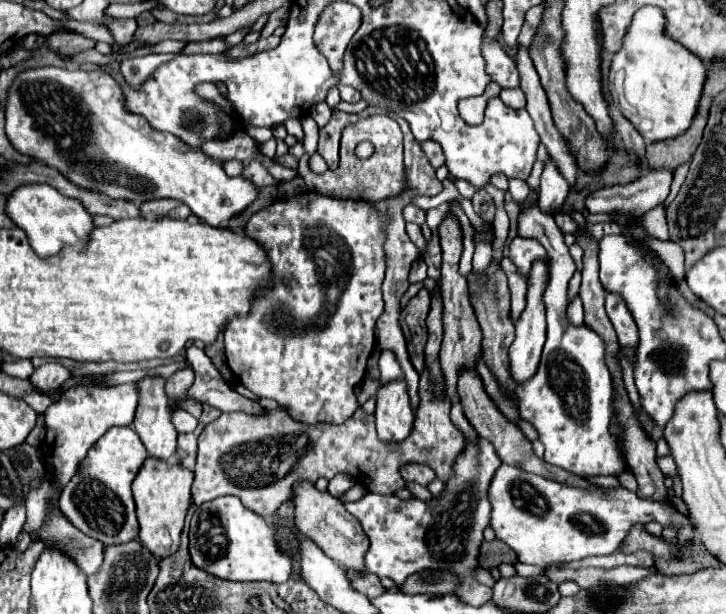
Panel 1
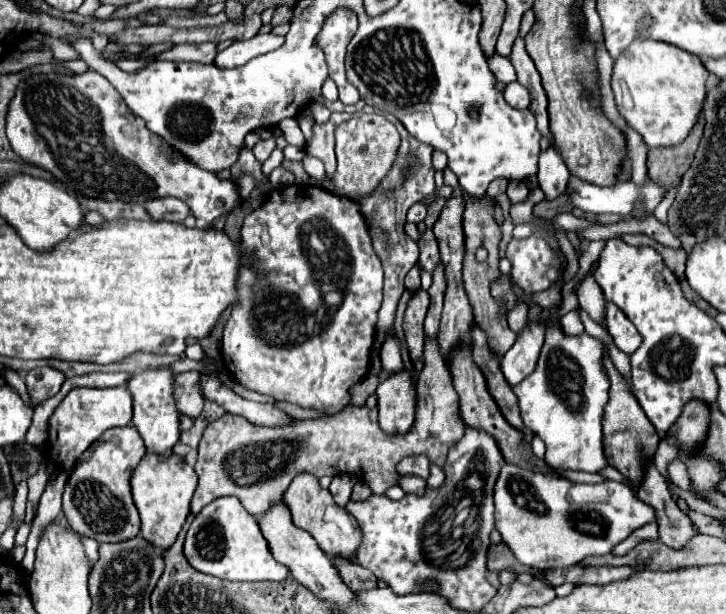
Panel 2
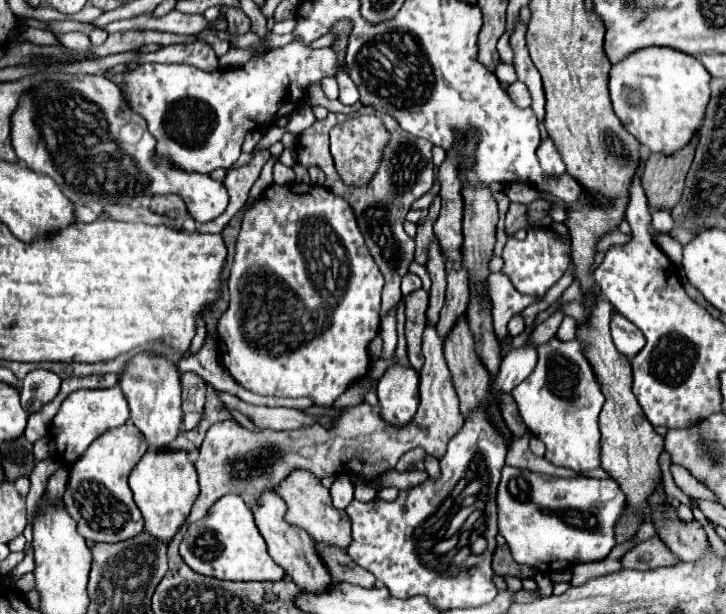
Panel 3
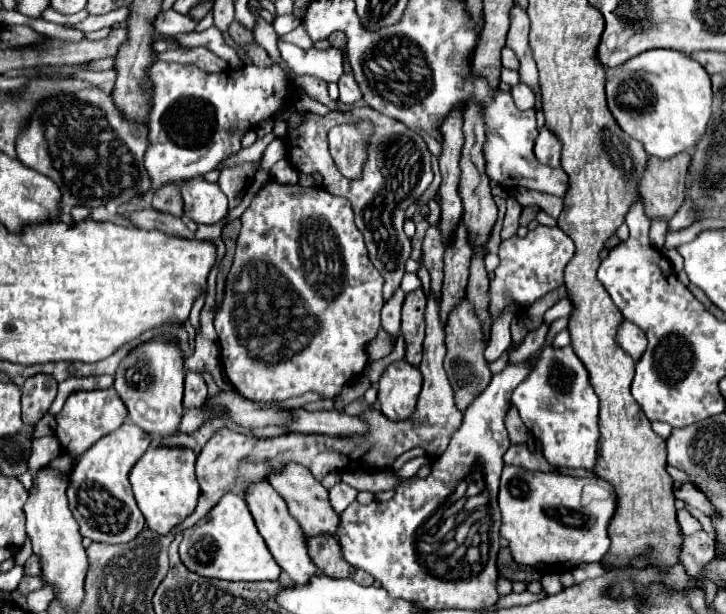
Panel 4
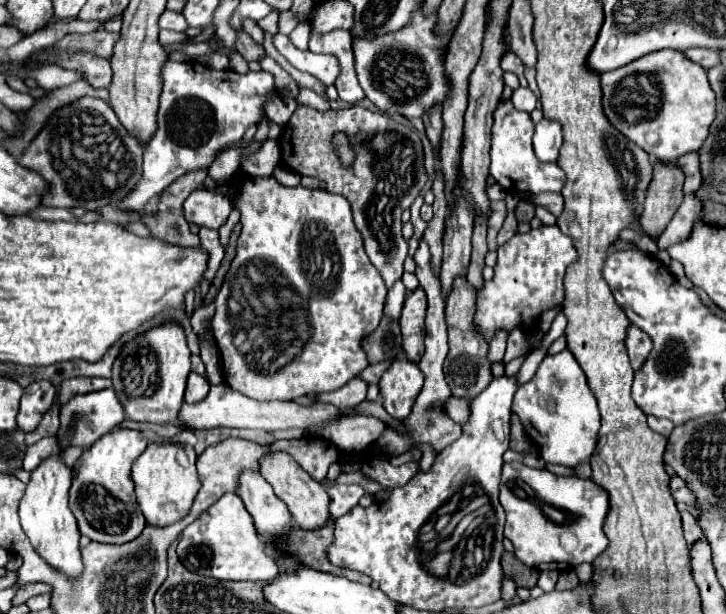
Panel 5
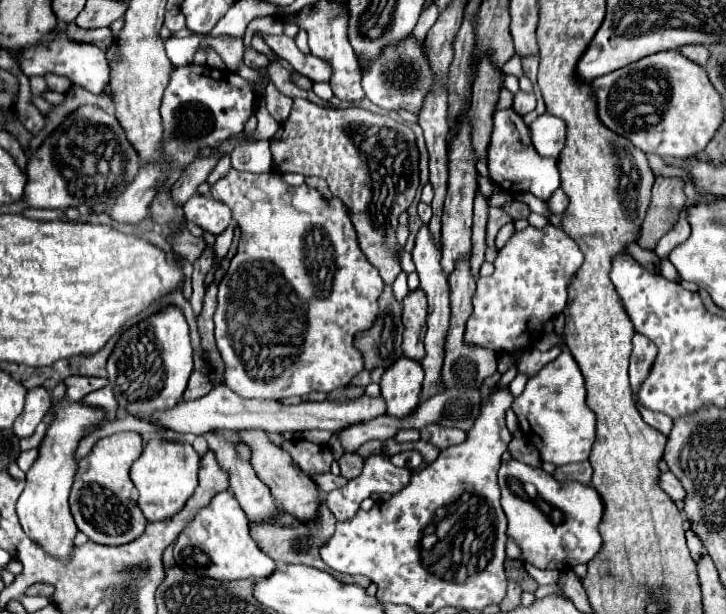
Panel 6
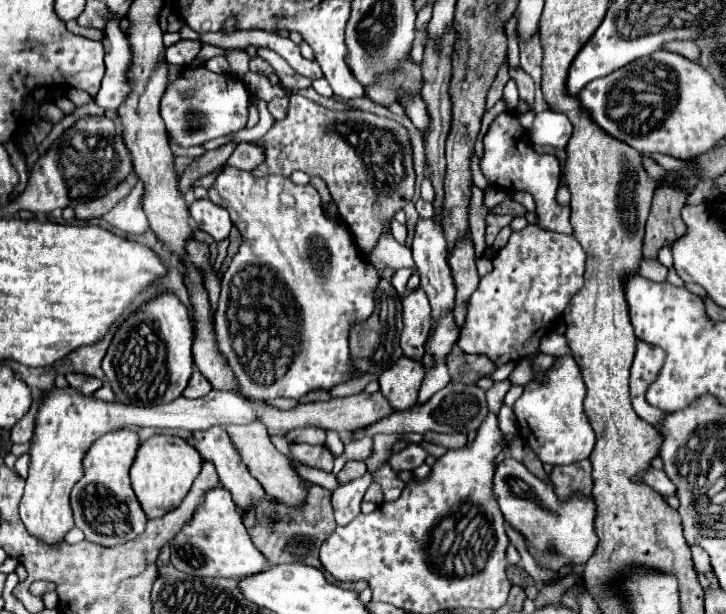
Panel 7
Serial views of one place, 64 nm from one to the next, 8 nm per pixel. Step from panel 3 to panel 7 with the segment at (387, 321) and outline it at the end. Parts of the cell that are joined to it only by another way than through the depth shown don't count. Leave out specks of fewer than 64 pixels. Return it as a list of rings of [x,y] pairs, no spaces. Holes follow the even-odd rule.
[[[400,268],[400,270],[396,270],[392,274],[392,286],[398,290],[398,294],[404,294],[406,292],[406,282],[412,276],[412,272],[414,272],[412,268]]]

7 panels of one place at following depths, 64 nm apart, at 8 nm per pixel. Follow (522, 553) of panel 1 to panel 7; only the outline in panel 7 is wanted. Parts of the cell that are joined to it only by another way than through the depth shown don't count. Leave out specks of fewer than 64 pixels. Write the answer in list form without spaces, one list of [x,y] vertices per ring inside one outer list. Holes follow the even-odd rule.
[[[506,456],[494,472],[492,486],[496,500],[500,500],[500,510],[508,524],[522,532],[528,540],[530,554],[538,560],[540,566],[550,570],[560,570],[564,564],[586,564],[592,552],[596,550],[598,536],[594,532],[594,514],[596,506],[590,498],[574,496],[568,502],[558,502],[552,484],[538,480],[524,464]]]

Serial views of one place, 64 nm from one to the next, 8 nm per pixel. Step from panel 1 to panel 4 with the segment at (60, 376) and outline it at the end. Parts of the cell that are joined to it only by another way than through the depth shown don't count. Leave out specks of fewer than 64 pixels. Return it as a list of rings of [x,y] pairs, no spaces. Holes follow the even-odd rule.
[[[36,374],[22,386],[22,418],[24,426],[34,426],[56,398],[58,382],[52,376]]]

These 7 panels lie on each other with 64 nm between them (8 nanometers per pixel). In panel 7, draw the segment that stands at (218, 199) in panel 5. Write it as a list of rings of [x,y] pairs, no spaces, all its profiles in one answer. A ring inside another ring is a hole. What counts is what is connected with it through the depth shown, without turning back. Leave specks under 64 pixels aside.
[[[194,200],[190,204],[190,216],[198,222],[196,226],[210,234],[216,242],[228,238],[230,228],[232,228],[232,220],[228,216],[228,210],[212,204],[210,200]]]

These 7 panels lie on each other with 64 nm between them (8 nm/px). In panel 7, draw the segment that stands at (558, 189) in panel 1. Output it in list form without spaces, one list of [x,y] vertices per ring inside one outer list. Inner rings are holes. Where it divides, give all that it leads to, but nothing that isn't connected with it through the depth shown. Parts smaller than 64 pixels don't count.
[[[546,110],[542,114],[536,114],[534,126],[530,130],[530,138],[532,138],[532,142],[542,144],[542,146],[564,148],[572,136],[572,132],[574,132],[574,128],[572,128],[572,122],[566,118],[566,114]]]

